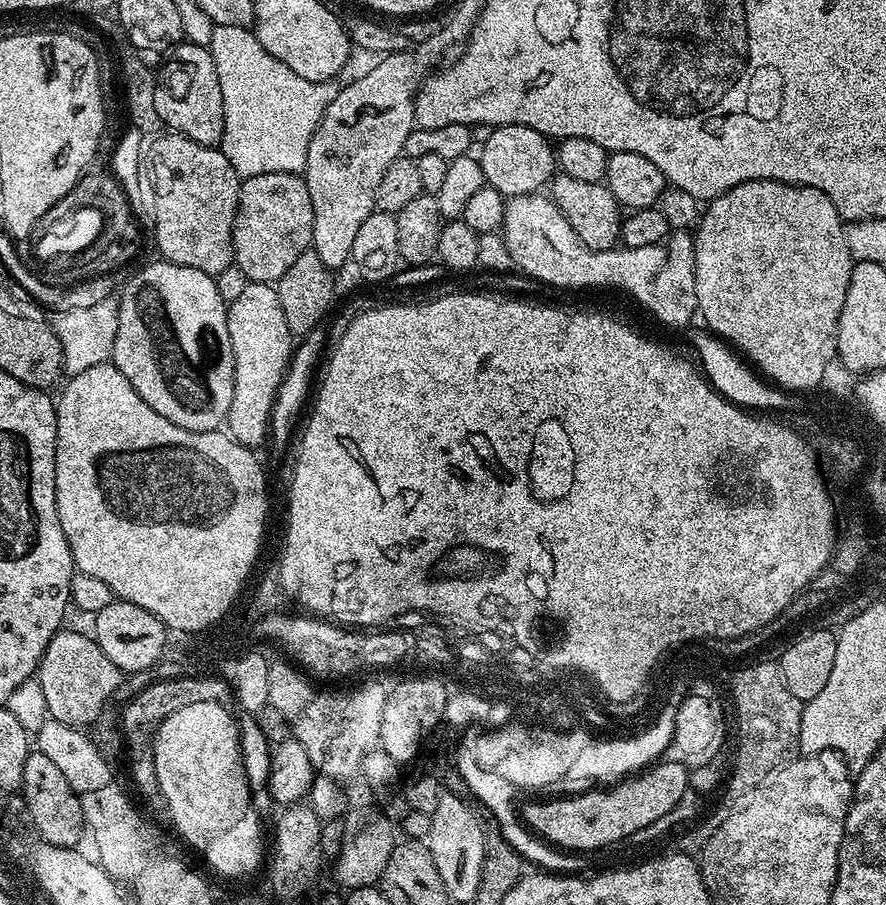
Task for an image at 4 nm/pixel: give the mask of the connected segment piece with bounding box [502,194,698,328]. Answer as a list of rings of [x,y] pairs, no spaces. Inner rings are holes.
[[[544,194],[511,197],[504,206],[502,235],[508,245],[513,265],[526,277],[556,288],[621,288],[629,292],[648,312],[653,312],[664,324],[680,328],[697,315],[696,279],[694,278],[694,240],[687,231],[676,230],[663,244],[654,248],[617,247],[611,252],[591,252],[574,234],[570,222],[558,210],[556,203]]]

